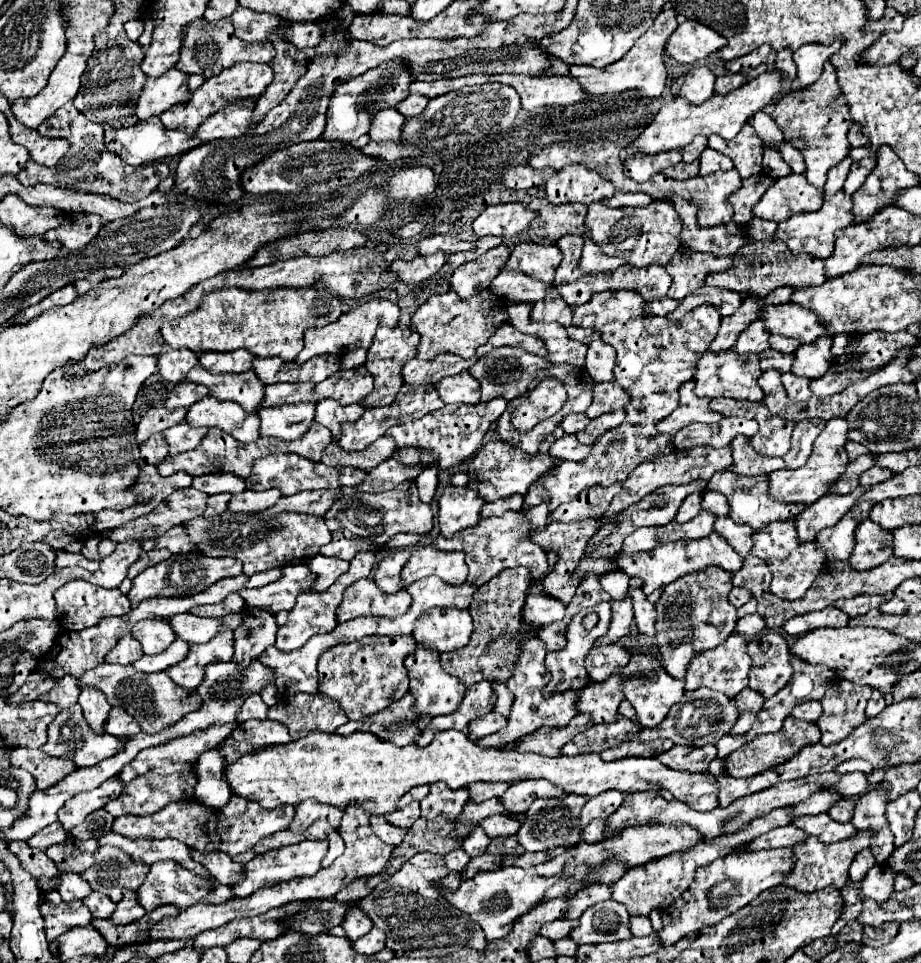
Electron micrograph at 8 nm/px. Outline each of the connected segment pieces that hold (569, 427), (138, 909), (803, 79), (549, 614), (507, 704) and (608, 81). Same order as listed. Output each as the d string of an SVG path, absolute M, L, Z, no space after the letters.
M571 414L571 416L563 418L561 428L563 428L567 434L575 434L575 432L583 430L587 424L589 424L589 418L587 418L585 414Z
M125 890L121 902L117 902L115 912L111 914L111 920L115 924L131 924L139 920L143 914L145 914L145 908L139 904L137 894L133 890Z
M839 40L831 46L823 44L803 44L799 50L793 52L793 60L797 64L797 84L809 86L813 84L823 70L823 64L841 48Z
M531 582L523 610L521 610L523 626L541 628L541 626L547 626L551 622L563 620L563 616L565 616L565 604L547 596L539 582Z
M493 684L493 688L495 688L495 694L497 694L493 711L503 714L503 716L509 716L509 710L511 710L511 704L513 704L513 694L506 684Z
M665 8L657 16L653 28L649 32L645 32L621 60L609 64L607 68L593 68L587 64L575 66L575 64L567 64L563 60L555 60L555 64L551 66L551 74L575 76L587 88L587 92L591 92L591 96L623 92L623 90L637 90L643 96L661 96L663 88L665 88L665 80L667 80L667 72L665 72L665 64L663 64L665 40L667 40L667 36L671 36L671 32L675 28L677 28L677 14L673 8Z

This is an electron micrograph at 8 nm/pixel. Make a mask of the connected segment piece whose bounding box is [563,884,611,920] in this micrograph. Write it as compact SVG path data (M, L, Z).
M595 884L595 886L587 886L583 890L579 890L571 900L569 900L569 908L563 914L565 920L577 920L589 906L611 898L611 888L607 884Z

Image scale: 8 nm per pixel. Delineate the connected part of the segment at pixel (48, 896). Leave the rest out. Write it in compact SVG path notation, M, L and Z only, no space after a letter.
M55 890L41 894L39 910L41 910L41 916L45 918L45 932L49 942L53 942L69 928L91 924L91 912L81 900L65 902Z

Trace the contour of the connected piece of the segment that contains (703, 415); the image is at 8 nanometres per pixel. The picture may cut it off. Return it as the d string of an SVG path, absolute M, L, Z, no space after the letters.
M693 380L681 384L681 388L679 388L679 394L681 394L679 406L667 418L663 418L657 424L659 432L675 436L681 428L685 428L685 426L689 426L693 422L713 424L713 422L719 422L723 418L719 412L713 412L709 408L709 398L697 398L693 388L695 388Z

